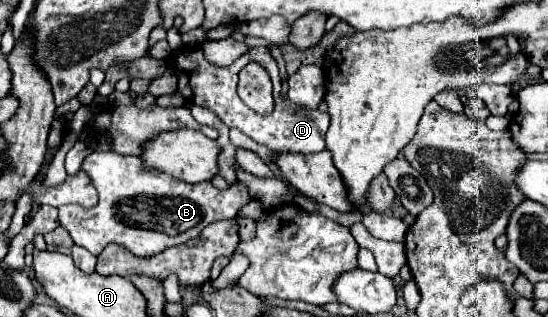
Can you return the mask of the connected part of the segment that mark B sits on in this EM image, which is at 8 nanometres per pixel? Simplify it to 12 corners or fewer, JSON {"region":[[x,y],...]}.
{"region":[[100,150],[82,170],[98,206],[60,206],[94,256],[136,256],[198,238],[256,200]]}

